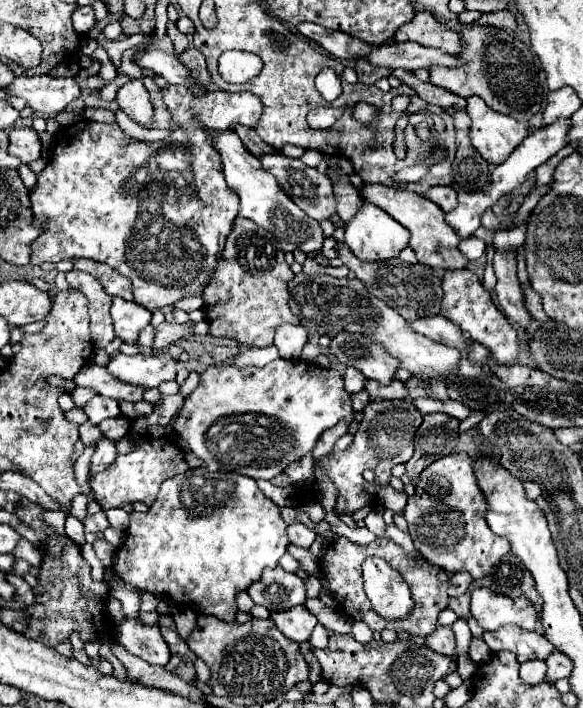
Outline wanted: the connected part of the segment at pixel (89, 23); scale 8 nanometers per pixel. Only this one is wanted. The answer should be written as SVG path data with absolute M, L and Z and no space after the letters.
M81 6L81 8L77 8L77 10L73 12L71 20L73 20L75 30L79 30L79 34L87 34L87 32L93 28L93 24L95 24L93 8L91 8L91 6Z

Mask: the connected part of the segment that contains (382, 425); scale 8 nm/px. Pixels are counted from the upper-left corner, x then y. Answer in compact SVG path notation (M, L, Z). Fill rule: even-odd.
M371 400L363 408L363 420L359 422L359 430L355 432L355 438L351 446L345 452L329 454L321 460L321 468L331 478L335 488L339 490L337 506L335 510L353 514L355 510L369 506L375 502L375 486L389 484L391 468L395 464L405 464L413 454L413 438L417 428L421 426L421 412L413 406L413 402L407 400ZM371 468L377 476L377 484L371 484L363 478L363 470Z

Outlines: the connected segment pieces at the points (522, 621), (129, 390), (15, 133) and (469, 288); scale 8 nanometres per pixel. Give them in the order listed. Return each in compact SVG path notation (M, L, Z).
M475 588L471 592L471 614L483 630L499 630L513 624L519 628L539 630L539 616L529 598L507 598L487 588Z
M85 364L75 376L75 384L89 386L101 396L115 400L129 400L129 402L139 402L145 392L143 386L131 386L127 382L119 382L119 378L107 374L105 366L97 366L97 364Z
M15 128L9 132L9 154L17 156L21 164L29 164L41 154L41 140L33 128Z
M449 270L443 276L443 302L441 314L455 322L471 340L487 346L499 364L511 364L519 354L519 338L509 320L495 308L489 292L481 286L479 278L471 270Z

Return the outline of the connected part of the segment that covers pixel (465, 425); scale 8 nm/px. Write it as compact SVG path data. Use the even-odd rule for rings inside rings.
M472 410L471 416L460 422L459 432L457 432L458 436L460 436L464 431L467 431L474 426L477 426L485 416L485 412L481 412L479 410Z

